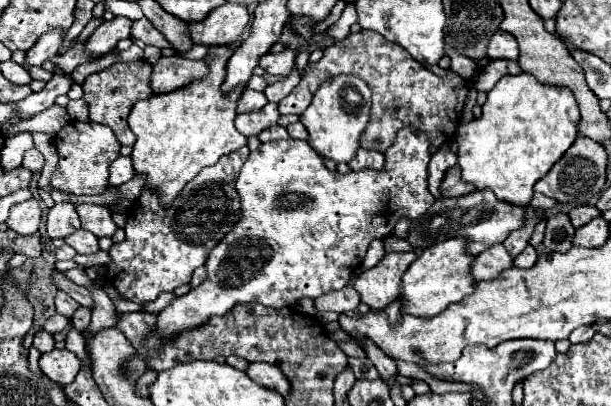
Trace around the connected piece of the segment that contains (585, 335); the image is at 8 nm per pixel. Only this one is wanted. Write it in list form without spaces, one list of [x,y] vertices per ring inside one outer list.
[[[583,326],[575,329],[569,336],[571,344],[586,343],[590,341],[595,335],[592,326]]]

